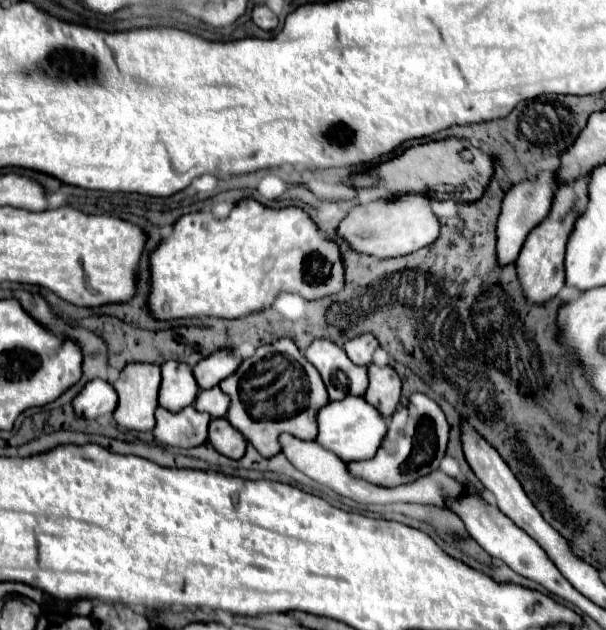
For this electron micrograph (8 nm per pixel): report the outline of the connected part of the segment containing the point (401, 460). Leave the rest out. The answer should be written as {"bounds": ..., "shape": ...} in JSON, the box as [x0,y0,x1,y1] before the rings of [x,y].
{"bounds":[348,394,450,488],"shape":[[[412,394],[410,404],[396,410],[396,414],[390,418],[388,432],[376,456],[364,462],[348,462],[348,472],[356,478],[364,478],[370,484],[386,486],[386,488],[416,482],[418,478],[438,470],[440,460],[444,458],[446,452],[448,432],[450,426],[440,406],[426,394]]]}

